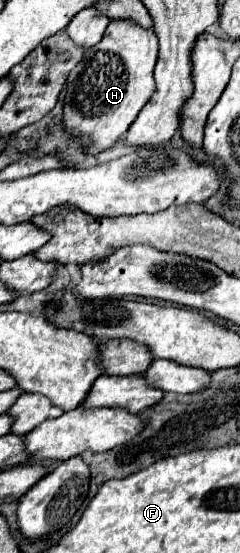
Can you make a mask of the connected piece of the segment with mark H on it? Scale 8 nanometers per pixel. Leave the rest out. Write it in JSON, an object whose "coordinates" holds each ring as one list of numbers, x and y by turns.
{"coordinates":[[128,20,110,22,104,32,104,38,94,48,84,50,82,60,74,66,74,70,70,72,70,76,66,80,62,124,64,124,66,134,70,134,72,138,80,138,84,142,82,150,86,156,94,156,94,154,114,146,120,140,120,136,128,130,128,126,134,122,138,112,148,104,150,96,154,96,154,92,156,92,156,84,154,84,156,58,158,58,158,38,156,38,154,30,152,28,144,30]]}

